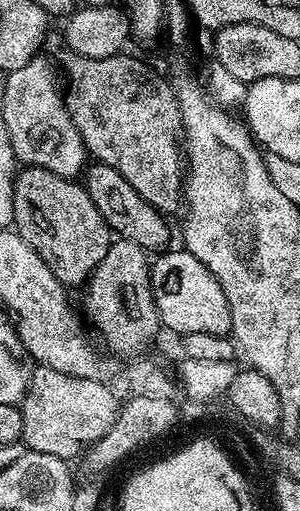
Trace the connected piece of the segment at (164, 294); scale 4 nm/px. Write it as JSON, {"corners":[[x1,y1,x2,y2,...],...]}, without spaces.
{"corners":[[164,250,151,261,152,293,161,325,175,334,218,334,228,336,232,331,230,306,218,278,186,250]]}

